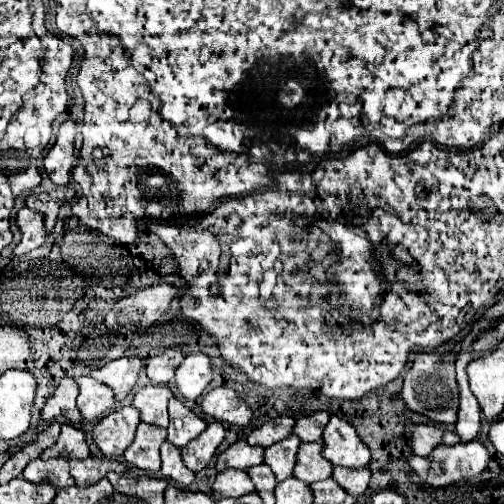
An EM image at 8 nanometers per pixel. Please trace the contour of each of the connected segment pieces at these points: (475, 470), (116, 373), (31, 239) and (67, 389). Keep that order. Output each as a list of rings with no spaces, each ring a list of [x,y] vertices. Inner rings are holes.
[[[470,441],[456,447],[438,447],[430,457],[410,455],[410,467],[432,487],[446,487],[450,483],[480,475],[490,461],[488,449],[480,441]]]
[[[120,357],[120,359],[114,359],[114,361],[106,363],[100,369],[94,369],[94,373],[90,373],[90,375],[96,381],[108,385],[114,391],[116,401],[122,401],[122,399],[128,397],[128,393],[136,385],[140,369],[142,369],[142,359],[138,359],[138,357]]]
[[[23,207],[16,215],[16,222],[22,232],[22,239],[13,250],[15,255],[20,256],[34,251],[44,243],[48,231],[45,228],[42,214]]]
[[[66,377],[58,385],[54,395],[42,407],[42,413],[40,413],[42,419],[44,421],[60,421],[60,423],[80,423],[82,415],[76,407],[76,393],[78,393],[76,381]]]

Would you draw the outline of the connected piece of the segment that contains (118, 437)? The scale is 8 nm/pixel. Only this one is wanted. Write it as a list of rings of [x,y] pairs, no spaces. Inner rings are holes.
[[[124,405],[96,423],[96,427],[92,429],[92,439],[104,457],[120,459],[124,449],[132,443],[138,423],[140,411],[132,405]]]

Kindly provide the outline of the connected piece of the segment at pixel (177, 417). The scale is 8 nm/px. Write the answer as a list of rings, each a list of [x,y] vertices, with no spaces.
[[[180,399],[168,401],[168,413],[170,413],[168,441],[176,447],[188,445],[208,427],[208,423],[202,417],[198,417],[194,411],[190,411]]]

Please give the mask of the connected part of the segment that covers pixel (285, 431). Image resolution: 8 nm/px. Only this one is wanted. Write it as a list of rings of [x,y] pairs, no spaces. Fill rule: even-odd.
[[[278,417],[272,419],[260,427],[256,427],[250,435],[248,435],[248,445],[260,445],[260,447],[270,447],[272,443],[288,437],[292,433],[294,427],[294,419],[292,417]]]

